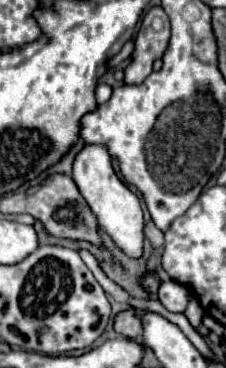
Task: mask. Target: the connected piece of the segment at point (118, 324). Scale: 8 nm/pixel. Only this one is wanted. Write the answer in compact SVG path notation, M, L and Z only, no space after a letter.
M129 308L115 318L115 330L129 338L139 338L139 310Z

